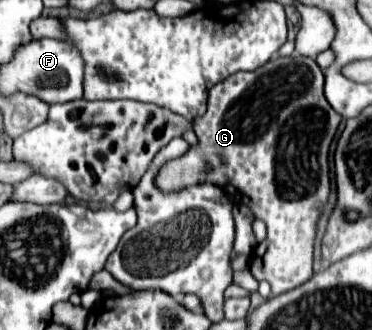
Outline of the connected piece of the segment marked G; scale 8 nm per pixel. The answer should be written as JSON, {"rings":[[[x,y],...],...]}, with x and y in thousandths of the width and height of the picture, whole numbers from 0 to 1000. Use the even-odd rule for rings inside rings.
{"rings":[[[809,167],[734,173],[707,203],[626,221],[616,239],[562,270],[556,342],[540,361],[524,361],[535,439],[513,445],[487,482],[438,500],[422,530],[422,567],[438,567],[438,579],[470,579],[481,567],[562,548],[616,585],[626,609],[642,609],[642,585],[664,597],[664,609],[648,615],[675,627],[685,658],[718,682],[718,724],[685,755],[669,821],[691,852],[718,852],[734,894],[766,888],[841,833],[852,670],[890,585],[879,470],[911,373],[917,348],[906,348],[868,288],[868,221],[847,179]],[[551,500],[567,500],[562,524],[551,524]]]}

